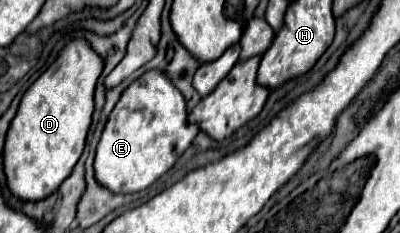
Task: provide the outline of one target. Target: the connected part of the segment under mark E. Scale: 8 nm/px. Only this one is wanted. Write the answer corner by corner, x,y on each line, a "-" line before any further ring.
158,69
146,71
144,75
140,75
136,81
132,81
122,91
120,101
116,103
116,107
112,109
112,113
106,121
106,127
98,141
96,159
94,159
96,179
100,183
104,183
104,187
108,187
110,191
116,191
116,193
142,191
176,163
176,159
190,147
190,143
198,131
200,129
196,127
196,123
188,123
186,101
182,97
182,93
174,87
174,83
168,79
168,75

